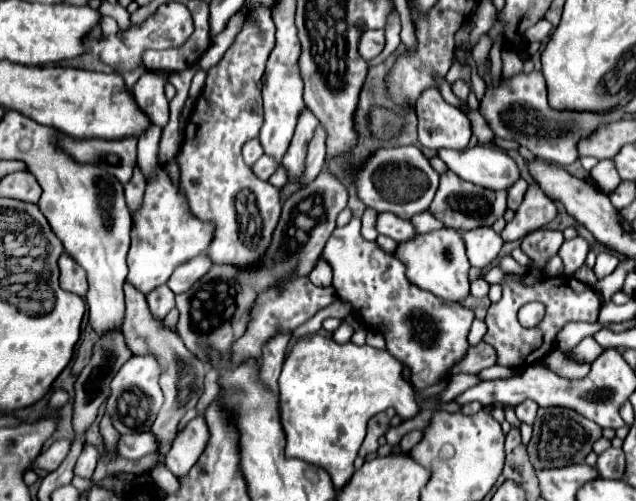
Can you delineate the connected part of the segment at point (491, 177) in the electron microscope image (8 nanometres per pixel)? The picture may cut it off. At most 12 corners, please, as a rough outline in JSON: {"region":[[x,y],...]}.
{"region":[[488,144],[438,156],[462,180],[506,190],[514,160]]}

